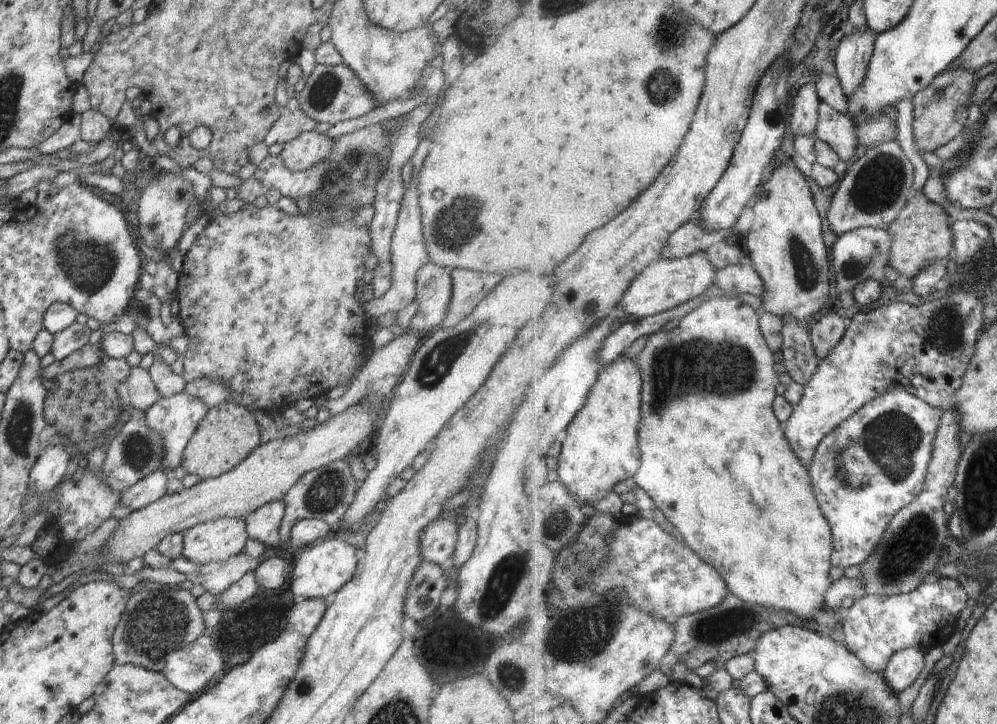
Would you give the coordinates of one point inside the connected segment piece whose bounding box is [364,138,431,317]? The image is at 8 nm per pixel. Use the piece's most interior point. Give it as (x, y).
(409, 254)

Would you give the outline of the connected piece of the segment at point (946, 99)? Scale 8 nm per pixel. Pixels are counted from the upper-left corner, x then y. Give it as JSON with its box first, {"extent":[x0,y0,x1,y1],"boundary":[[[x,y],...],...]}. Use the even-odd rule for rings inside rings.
{"extent":[915,68,980,157],"boundary":[[[951,68],[940,75],[931,87],[915,96],[916,142],[925,157],[964,132],[974,105],[972,98],[980,80],[980,74],[974,70]]]}

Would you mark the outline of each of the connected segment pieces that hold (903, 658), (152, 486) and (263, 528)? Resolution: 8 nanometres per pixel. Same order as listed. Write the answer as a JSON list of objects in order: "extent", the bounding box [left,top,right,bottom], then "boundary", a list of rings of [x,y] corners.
[{"extent":[886,648,926,692],"boundary":[[[906,648],[906,650],[898,652],[892,657],[891,663],[888,664],[886,676],[888,676],[888,684],[892,684],[892,688],[896,692],[904,692],[906,688],[910,688],[924,672],[926,666],[926,656],[922,648]]]},{"extent":[119,469,173,511],"boundary":[[[158,469],[148,476],[144,476],[142,480],[138,480],[136,484],[132,484],[130,488],[120,492],[119,506],[126,506],[130,510],[135,511],[166,495],[166,486],[168,480],[173,477],[173,472]]]},{"extent":[246,501,285,549],"boundary":[[[283,501],[269,502],[246,518],[248,538],[264,543],[266,549],[280,546],[280,525],[285,513]]]}]

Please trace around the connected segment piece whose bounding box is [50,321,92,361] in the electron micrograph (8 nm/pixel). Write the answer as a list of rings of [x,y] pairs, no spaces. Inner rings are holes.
[[[76,321],[68,328],[53,334],[54,342],[52,342],[50,353],[53,354],[55,360],[62,361],[88,345],[90,334],[92,334],[92,330],[87,325]]]

